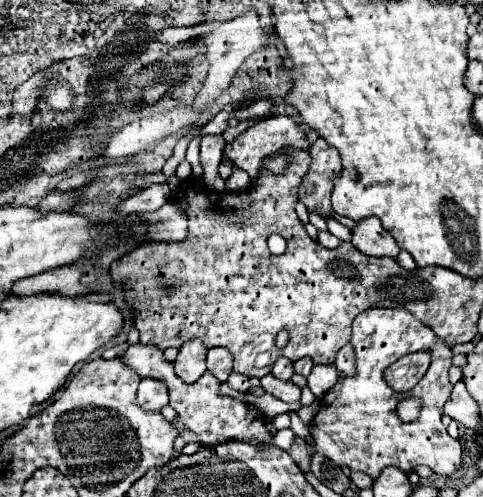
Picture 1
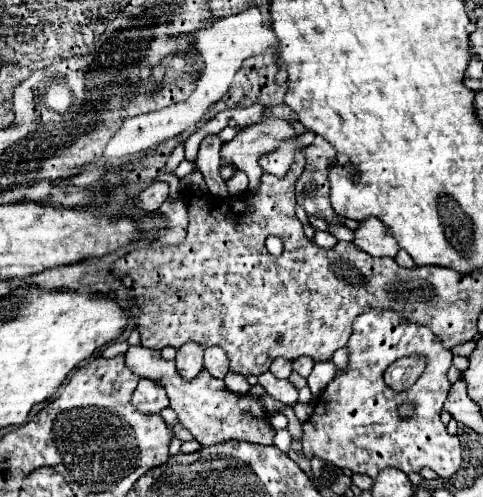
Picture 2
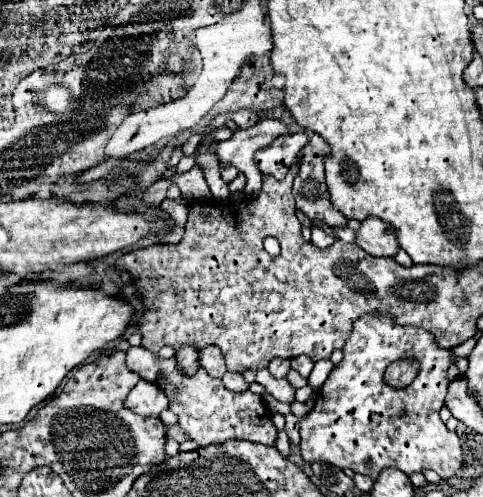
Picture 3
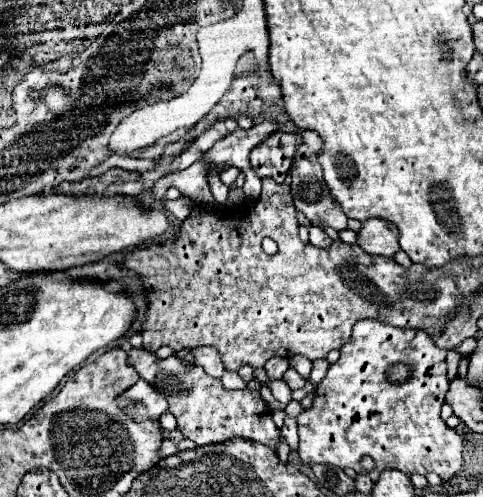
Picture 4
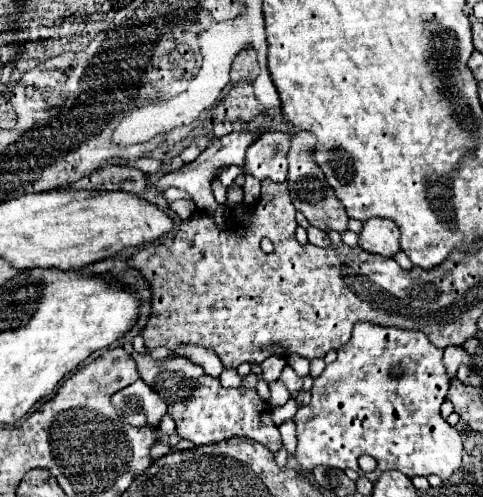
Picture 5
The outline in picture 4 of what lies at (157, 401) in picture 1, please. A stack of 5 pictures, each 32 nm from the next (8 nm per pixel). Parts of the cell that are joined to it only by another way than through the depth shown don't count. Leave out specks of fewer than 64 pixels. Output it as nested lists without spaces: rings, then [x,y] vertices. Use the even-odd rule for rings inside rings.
[[[138,380],[132,388],[128,388],[128,392],[120,396],[118,404],[134,416],[148,416],[150,420],[158,420],[160,414],[168,408],[166,396],[144,380]]]

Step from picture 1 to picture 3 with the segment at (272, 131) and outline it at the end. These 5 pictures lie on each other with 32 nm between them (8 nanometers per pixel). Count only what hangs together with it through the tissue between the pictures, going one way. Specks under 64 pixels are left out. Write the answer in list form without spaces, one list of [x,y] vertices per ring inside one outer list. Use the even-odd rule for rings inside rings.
[[[264,118],[248,130],[238,128],[230,140],[218,142],[216,154],[220,164],[236,166],[240,172],[246,174],[248,178],[244,188],[246,196],[254,196],[256,192],[260,192],[260,182],[262,182],[262,172],[254,162],[254,154],[258,150],[268,148],[276,138],[286,134],[290,134],[290,130],[282,120]]]

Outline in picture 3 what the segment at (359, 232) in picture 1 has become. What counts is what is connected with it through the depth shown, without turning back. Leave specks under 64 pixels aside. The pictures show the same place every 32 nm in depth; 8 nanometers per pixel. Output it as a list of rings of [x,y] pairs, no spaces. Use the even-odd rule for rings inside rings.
[[[366,218],[356,232],[356,244],[372,256],[396,256],[398,240],[390,226],[380,218]]]

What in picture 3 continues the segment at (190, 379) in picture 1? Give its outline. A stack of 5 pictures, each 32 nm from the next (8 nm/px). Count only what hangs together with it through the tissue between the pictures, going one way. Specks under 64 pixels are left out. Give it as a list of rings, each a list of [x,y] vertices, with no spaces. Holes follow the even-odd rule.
[[[182,346],[176,352],[176,360],[178,360],[178,368],[182,370],[182,374],[192,376],[200,368],[200,350],[196,346]]]

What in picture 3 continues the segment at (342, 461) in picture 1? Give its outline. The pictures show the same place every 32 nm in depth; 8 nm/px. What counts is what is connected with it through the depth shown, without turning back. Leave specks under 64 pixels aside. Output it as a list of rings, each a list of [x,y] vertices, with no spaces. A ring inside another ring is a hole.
[[[380,312],[360,316],[354,322],[354,330],[344,346],[342,364],[332,370],[330,378],[320,388],[312,412],[300,420],[302,458],[306,462],[324,460],[338,468],[350,468],[354,472],[370,476],[372,480],[376,480],[384,468],[398,468],[404,474],[434,470],[442,480],[454,476],[456,470],[462,466],[462,446],[458,434],[448,432],[446,424],[440,420],[440,410],[444,406],[450,384],[446,378],[450,356],[452,352],[440,348],[436,344],[436,338],[424,328],[400,326],[392,320],[392,316]],[[400,358],[412,358],[422,364],[420,374],[406,390],[390,388],[382,378],[386,366]]]

